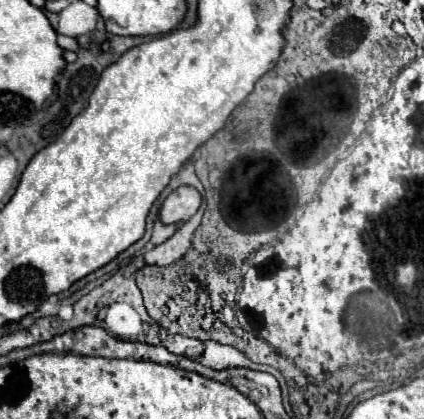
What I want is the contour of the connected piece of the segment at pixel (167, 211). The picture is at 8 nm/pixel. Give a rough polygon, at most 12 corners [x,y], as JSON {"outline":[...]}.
{"outline":[[191,186],[173,190],[159,212],[165,224],[187,222],[201,194]]}

